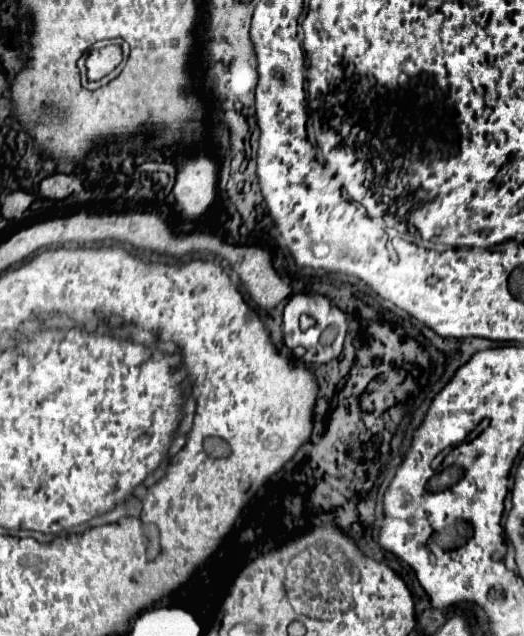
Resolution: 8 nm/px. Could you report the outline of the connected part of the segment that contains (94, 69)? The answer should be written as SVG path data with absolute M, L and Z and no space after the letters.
M109 44L101 50L91 50L87 58L87 76L89 80L101 80L109 72L113 72L121 62L121 46Z

